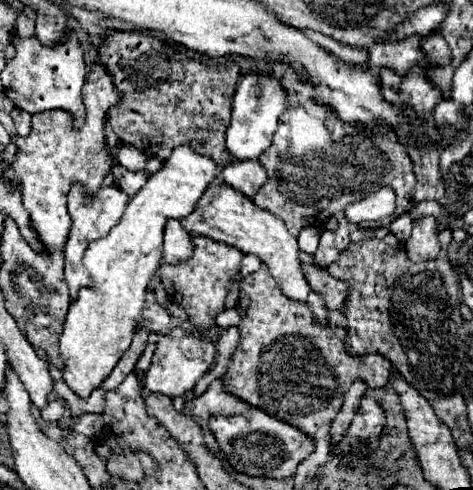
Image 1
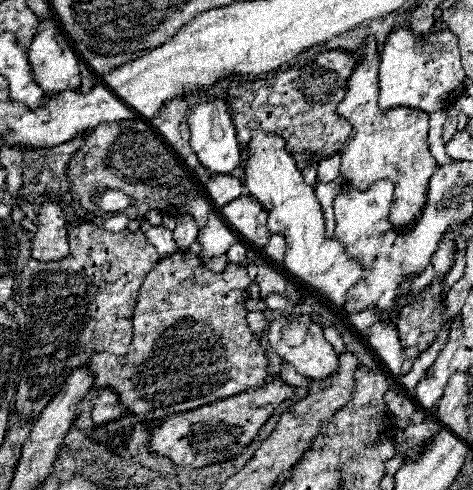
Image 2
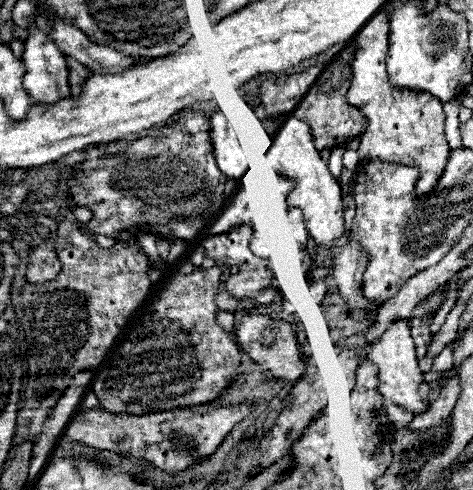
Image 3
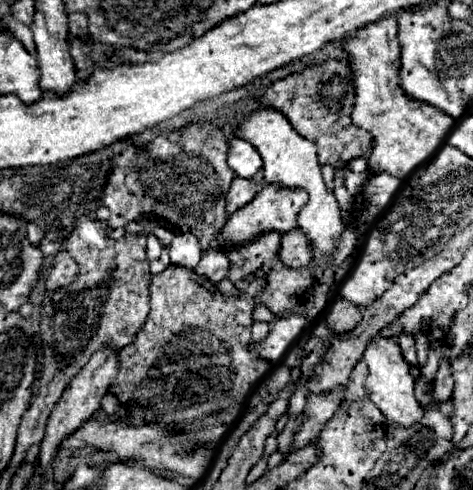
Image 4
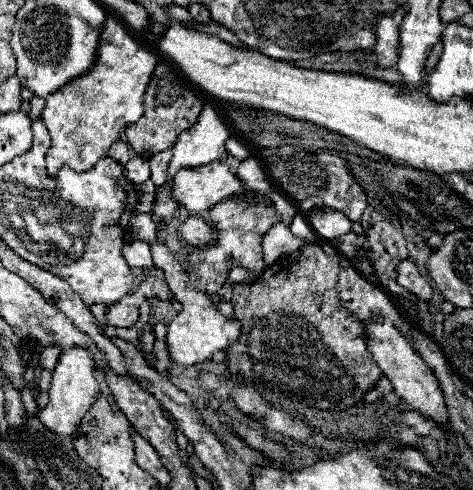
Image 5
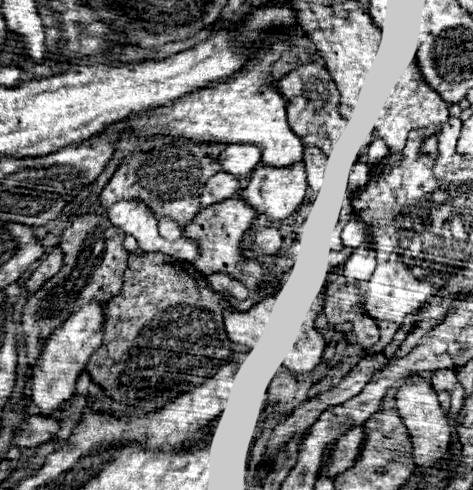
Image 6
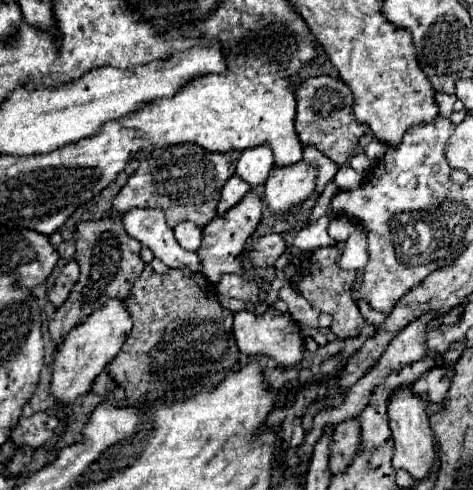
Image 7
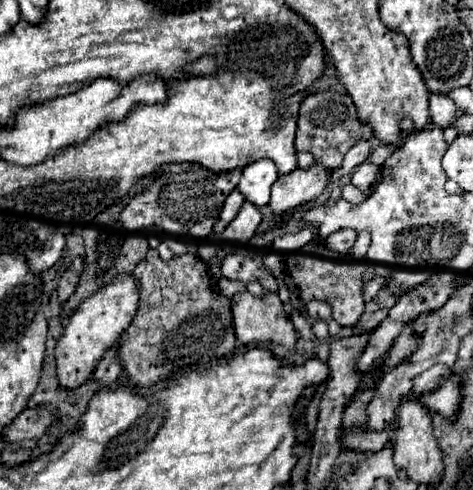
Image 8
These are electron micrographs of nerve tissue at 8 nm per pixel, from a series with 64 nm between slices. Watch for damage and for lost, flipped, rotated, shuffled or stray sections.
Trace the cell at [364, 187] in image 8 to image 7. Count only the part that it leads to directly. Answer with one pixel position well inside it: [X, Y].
[362, 164]

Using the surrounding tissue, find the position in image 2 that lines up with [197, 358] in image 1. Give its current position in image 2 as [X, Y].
[286, 346]

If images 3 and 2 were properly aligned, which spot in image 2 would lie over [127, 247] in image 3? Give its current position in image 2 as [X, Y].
[135, 226]

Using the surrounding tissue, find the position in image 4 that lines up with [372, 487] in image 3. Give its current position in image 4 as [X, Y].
[361, 487]

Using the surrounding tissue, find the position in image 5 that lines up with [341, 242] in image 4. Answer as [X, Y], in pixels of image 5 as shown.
[147, 226]

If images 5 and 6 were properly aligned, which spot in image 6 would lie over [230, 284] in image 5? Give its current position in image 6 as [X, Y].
[236, 286]

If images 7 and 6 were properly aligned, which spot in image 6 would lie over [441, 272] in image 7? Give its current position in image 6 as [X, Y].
[450, 282]

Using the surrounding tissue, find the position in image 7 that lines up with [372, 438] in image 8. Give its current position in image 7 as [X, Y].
[371, 445]

